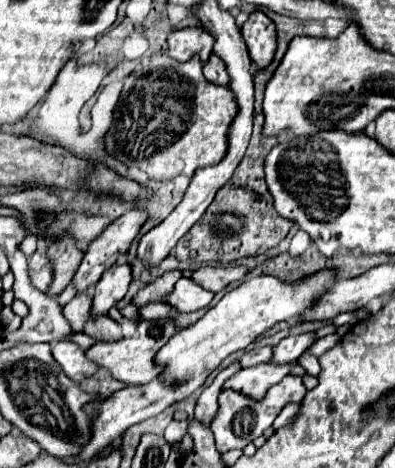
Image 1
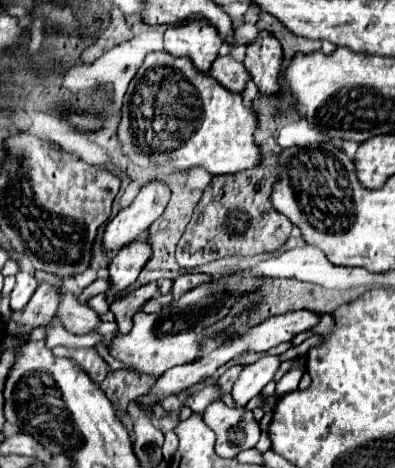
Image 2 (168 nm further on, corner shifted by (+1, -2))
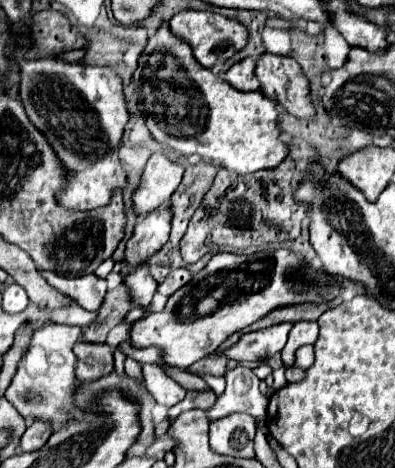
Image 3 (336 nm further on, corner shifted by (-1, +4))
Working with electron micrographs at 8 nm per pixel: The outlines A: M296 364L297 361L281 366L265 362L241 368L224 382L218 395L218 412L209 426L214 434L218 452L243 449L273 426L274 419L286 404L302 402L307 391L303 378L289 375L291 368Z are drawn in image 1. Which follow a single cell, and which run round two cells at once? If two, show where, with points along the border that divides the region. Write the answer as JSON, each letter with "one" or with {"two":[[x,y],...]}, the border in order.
{"A":{"two":[[288,375],[275,383],[259,400],[248,398],[235,390],[222,390]]}}

